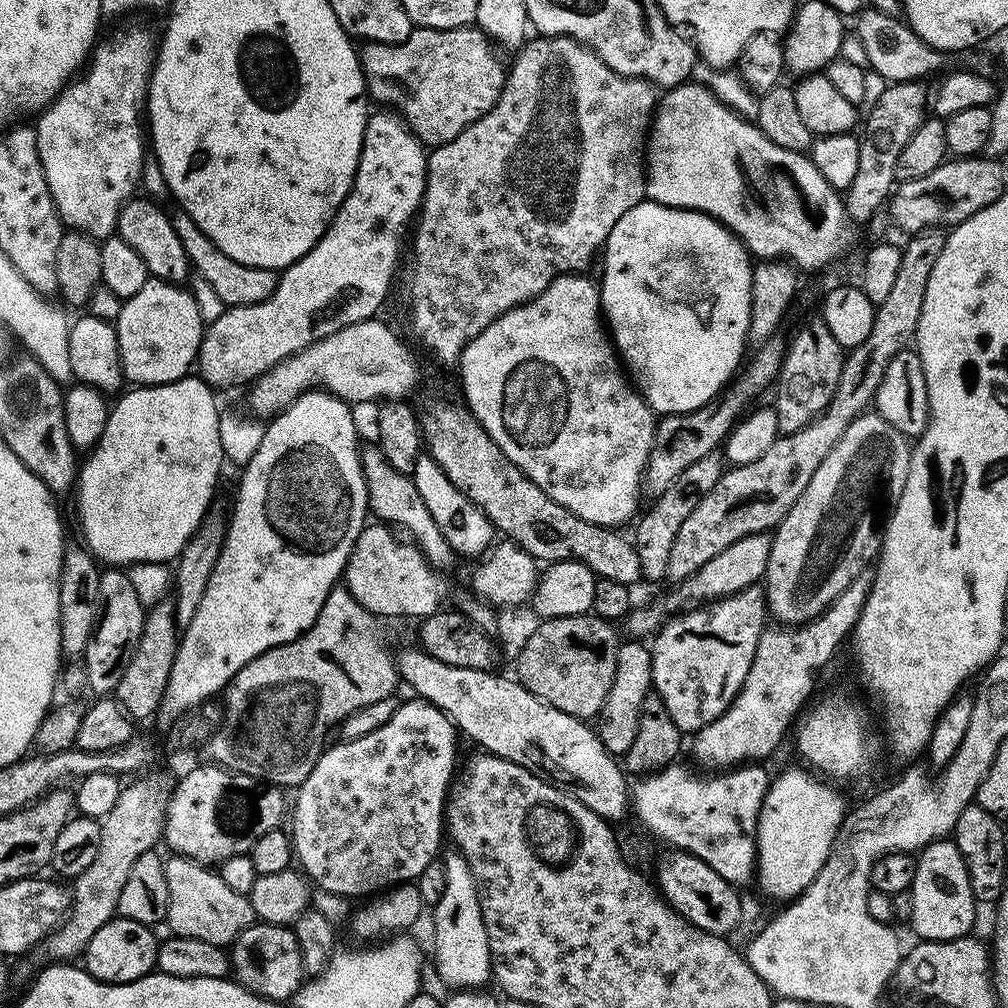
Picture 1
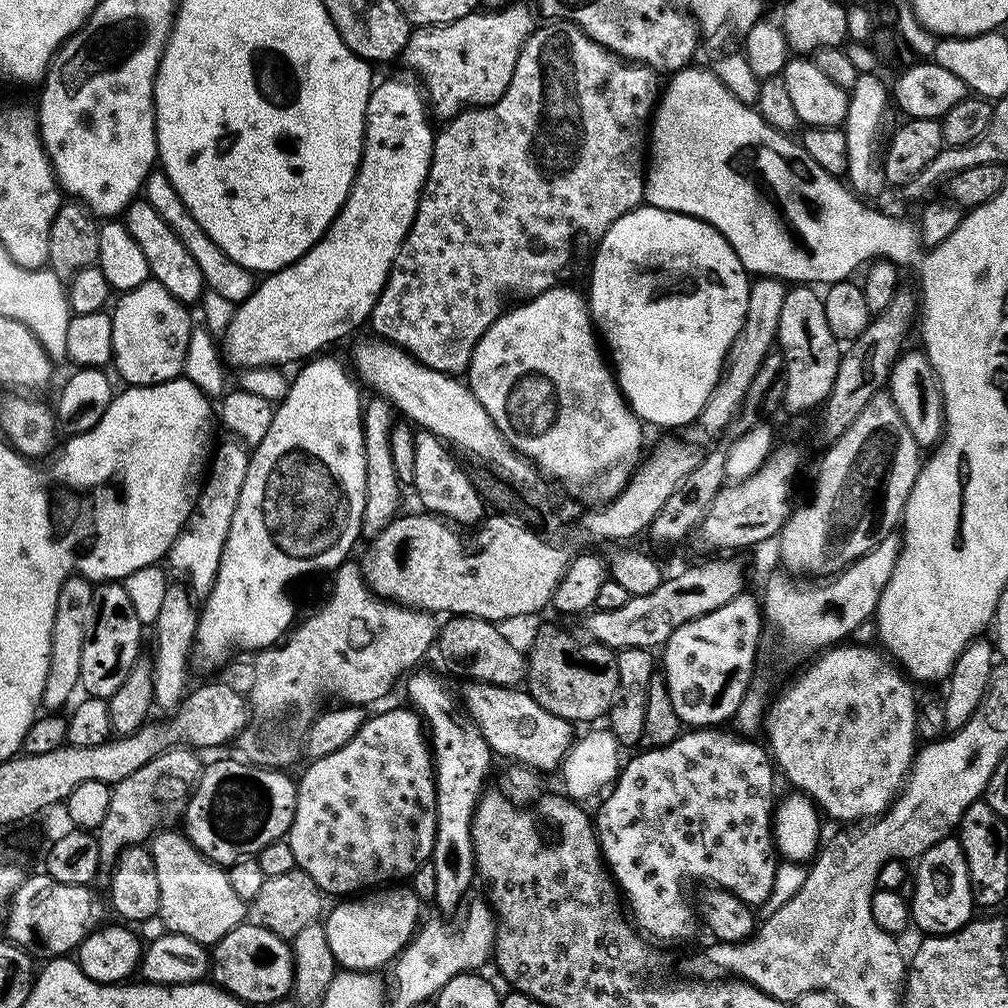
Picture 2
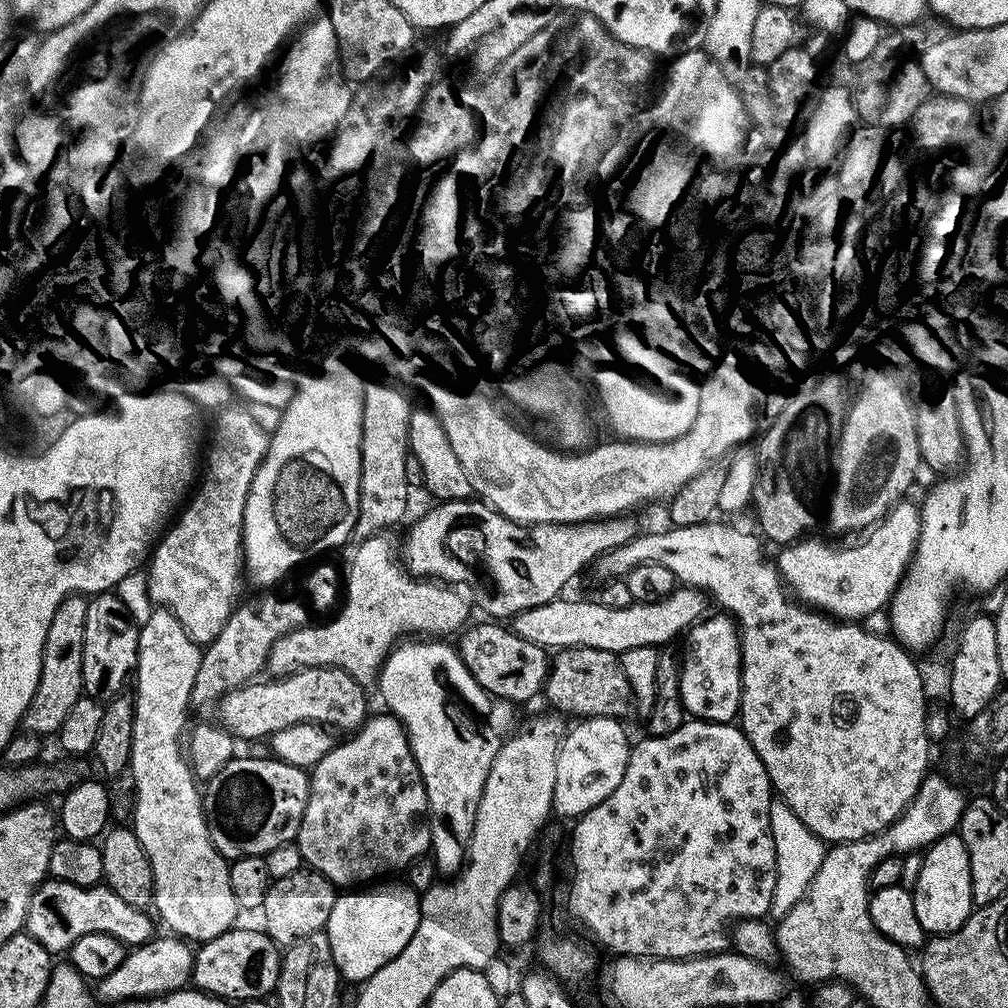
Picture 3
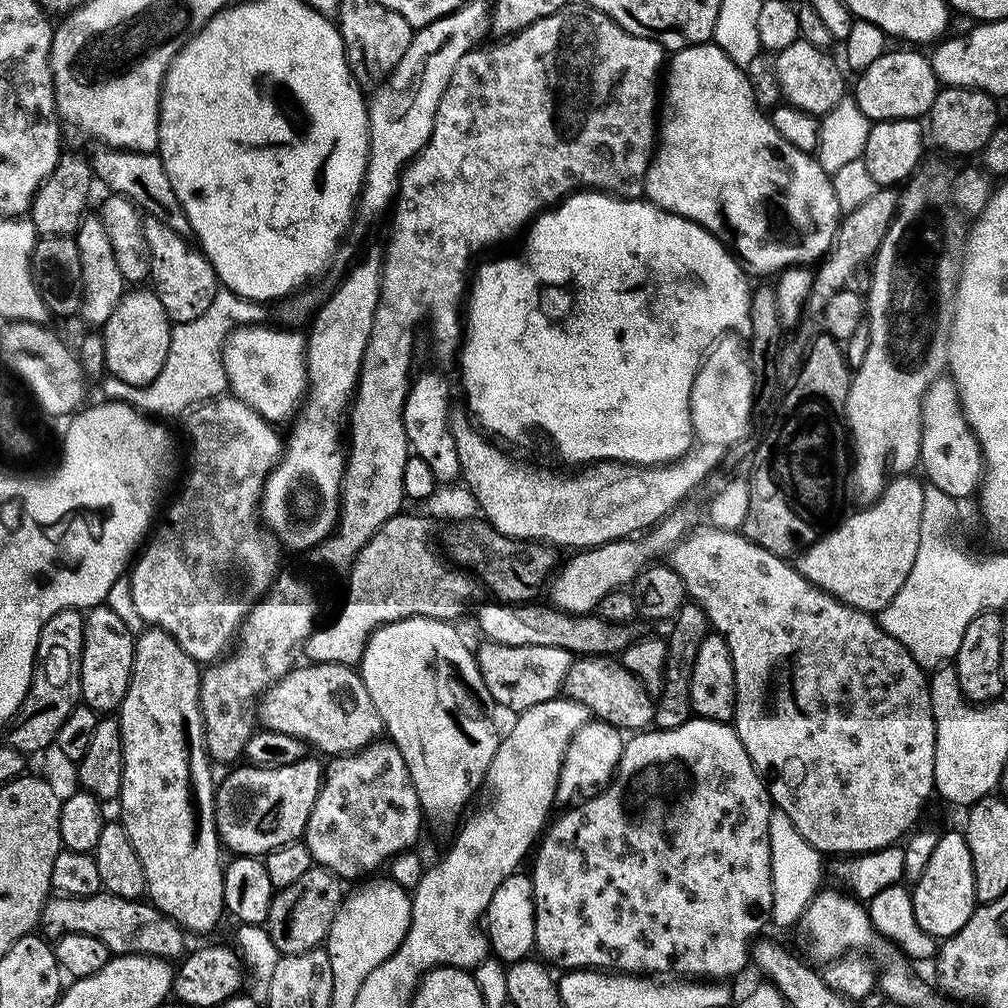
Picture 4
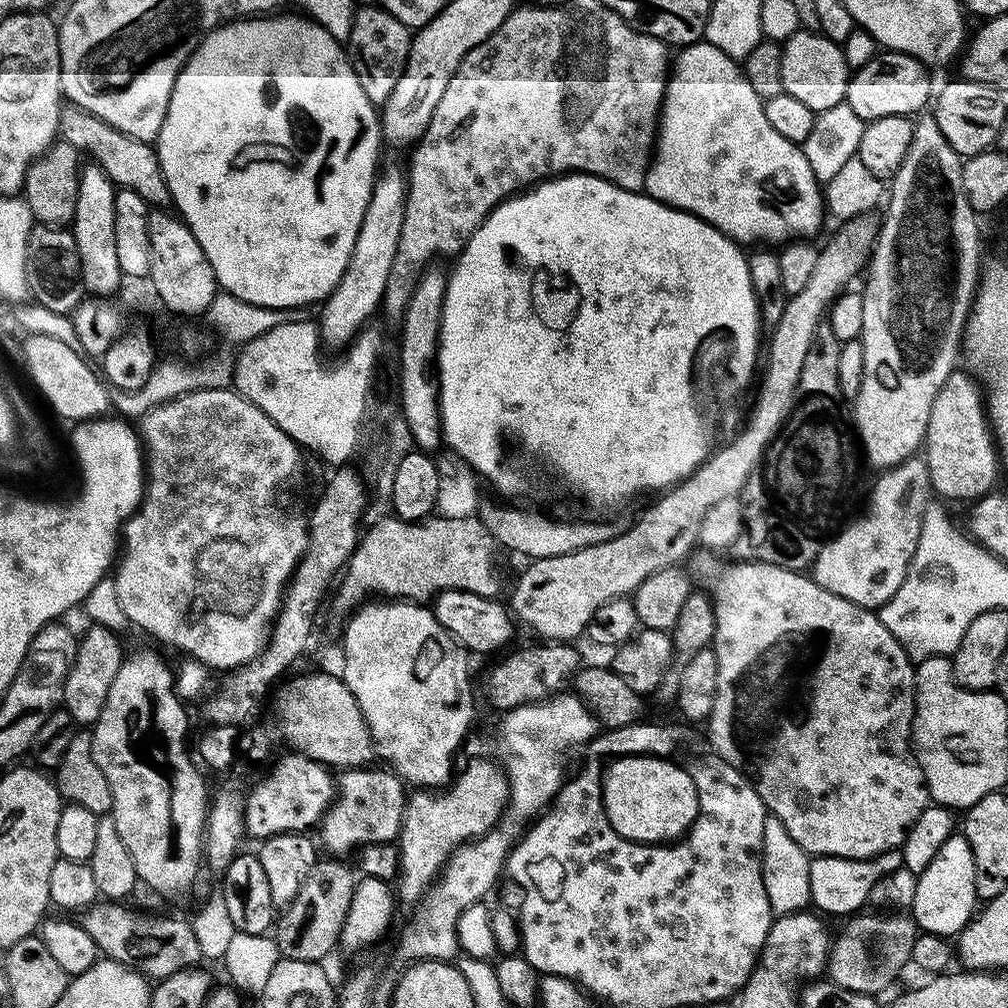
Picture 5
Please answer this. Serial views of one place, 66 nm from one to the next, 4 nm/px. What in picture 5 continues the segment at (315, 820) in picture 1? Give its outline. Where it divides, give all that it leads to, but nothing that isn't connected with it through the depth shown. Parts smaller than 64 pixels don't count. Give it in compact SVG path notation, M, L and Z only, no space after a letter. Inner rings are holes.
M376 767L349 768L339 773L338 791L332 806L318 825L318 840L323 851L324 848L328 851L325 853L344 858L351 848L359 844L392 844L399 837L404 817L406 784L391 767Z

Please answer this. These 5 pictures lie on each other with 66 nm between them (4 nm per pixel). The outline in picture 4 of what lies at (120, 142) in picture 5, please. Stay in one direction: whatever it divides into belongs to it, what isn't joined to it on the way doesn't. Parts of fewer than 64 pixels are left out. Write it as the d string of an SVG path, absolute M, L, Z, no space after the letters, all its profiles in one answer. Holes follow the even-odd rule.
M97 147L97 152L90 156L90 163L97 181L108 187L109 193L130 198L144 216L158 218L158 222L166 222L170 230L178 230L178 234L188 238L193 235L190 222L186 218L186 210L178 202L174 194L174 186L170 186L170 174L166 174L166 166L156 152L130 152L127 148Z

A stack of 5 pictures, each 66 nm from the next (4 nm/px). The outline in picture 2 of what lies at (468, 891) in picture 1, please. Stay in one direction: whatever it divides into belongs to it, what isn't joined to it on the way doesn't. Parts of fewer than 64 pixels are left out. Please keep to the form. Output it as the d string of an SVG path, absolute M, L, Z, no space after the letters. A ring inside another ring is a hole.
M416 672L410 676L407 677L408 696L412 699L410 704L420 713L430 733L430 747L434 753L436 833L430 861L438 881L434 904L444 912L452 912L469 899L472 880L474 884L477 879L476 855L472 849L472 816L485 791L484 779L488 776L488 767L494 761L494 753L457 693L455 696L444 685L442 677L432 672Z

